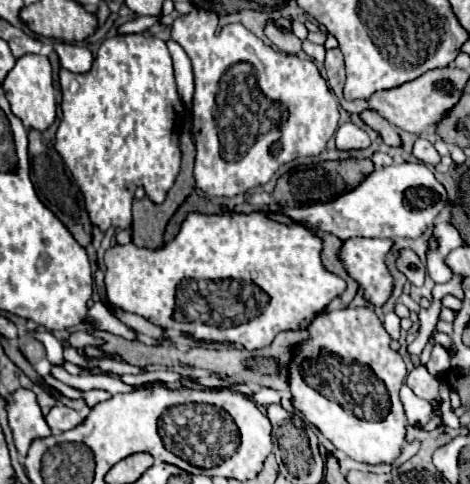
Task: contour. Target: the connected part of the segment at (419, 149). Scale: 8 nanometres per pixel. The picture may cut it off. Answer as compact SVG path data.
M419 137L419 139L415 141L415 145L413 145L413 157L415 157L417 161L425 163L425 165L437 165L437 163L441 161L441 157L439 157L439 153L435 151L435 147L431 145L431 141L427 141L427 139L423 139L423 137Z

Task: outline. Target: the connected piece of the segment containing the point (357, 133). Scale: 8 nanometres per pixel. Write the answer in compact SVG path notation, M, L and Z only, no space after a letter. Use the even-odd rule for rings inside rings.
M343 123L337 129L335 139L337 139L337 149L365 149L371 143L369 135L353 123Z

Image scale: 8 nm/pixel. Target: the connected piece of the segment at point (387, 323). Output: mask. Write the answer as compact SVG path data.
M387 313L383 321L385 331L391 335L391 339L399 339L399 317L395 313Z

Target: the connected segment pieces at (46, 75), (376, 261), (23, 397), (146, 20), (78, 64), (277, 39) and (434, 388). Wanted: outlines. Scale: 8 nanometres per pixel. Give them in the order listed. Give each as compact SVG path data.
M29 53L17 59L15 67L7 73L3 81L3 90L7 95L13 115L23 121L25 129L45 131L53 125L57 103L55 103L55 87L53 87L53 77L51 77L51 63L47 57Z
M347 239L341 247L341 259L349 275L365 291L365 299L373 305L383 305L391 293L393 277L385 265L385 255L391 249L391 239Z
M19 389L9 397L7 403L9 413L9 425L15 437L15 445L19 449L21 459L29 451L29 445L35 439L49 437L51 431L43 419L43 413L35 401L35 395L27 389Z
M162 14L159 16L139 16L134 20L124 23L118 26L118 34L125 35L131 33L140 33L146 30L146 28L151 28L158 23Z
M57 43L55 51L59 53L61 67L71 73L87 73L93 63L93 55L87 47L71 45L71 43Z
M269 25L269 27L265 27L265 35L267 35L267 39L269 39L273 45L277 45L281 51L291 53L291 55L299 53L301 41L299 41L291 31L281 29L281 27L277 27L277 25Z
M421 365L421 367L415 367L409 375L407 375L407 381L405 381L413 393L425 401L429 401L435 411L439 411L439 381Z

